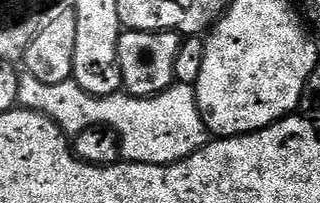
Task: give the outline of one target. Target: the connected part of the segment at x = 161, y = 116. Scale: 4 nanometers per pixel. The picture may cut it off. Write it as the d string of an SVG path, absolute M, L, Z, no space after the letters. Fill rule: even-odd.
M22 72L19 79L17 104L20 108L33 109L36 113L51 118L66 135L76 135L98 127L111 129L116 133L117 143L121 146L121 157L135 163L170 165L187 159L195 151L199 151L204 145L209 144L211 140L209 128L203 123L203 115L199 111L197 90L191 85L174 83L167 91L154 97L133 97L124 91L112 93L109 97L96 97L83 91L83 87L79 87L72 79L63 83L43 83L41 80L35 79L35 75Z

